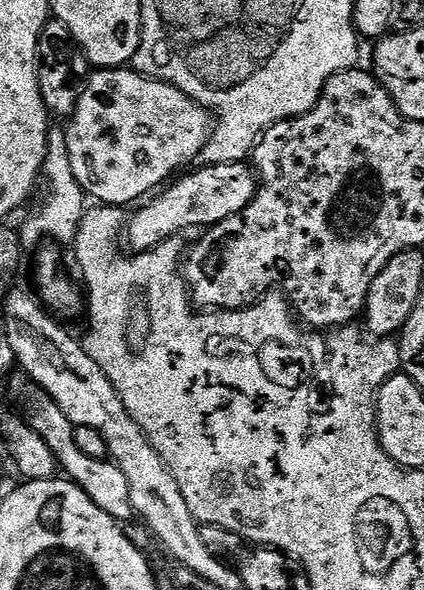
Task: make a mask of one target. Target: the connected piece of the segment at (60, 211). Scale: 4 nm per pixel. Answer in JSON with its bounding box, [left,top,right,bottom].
[19,123,88,250]

